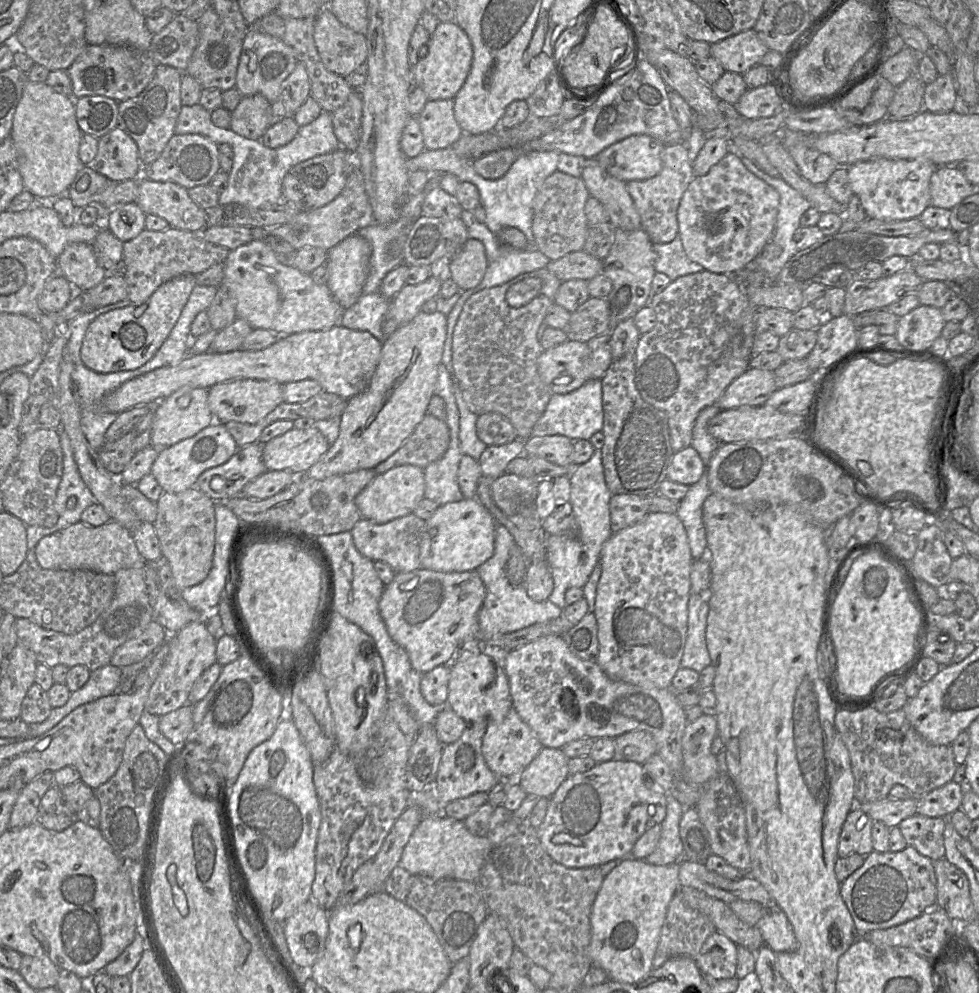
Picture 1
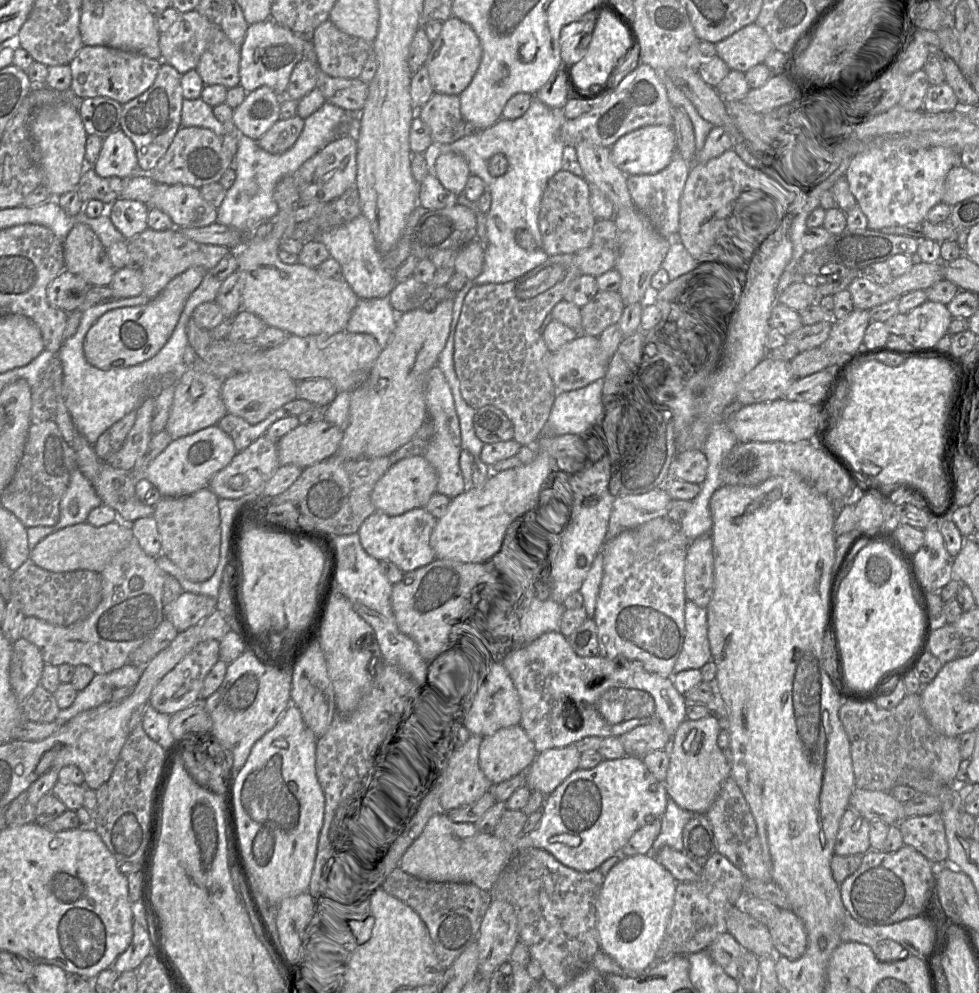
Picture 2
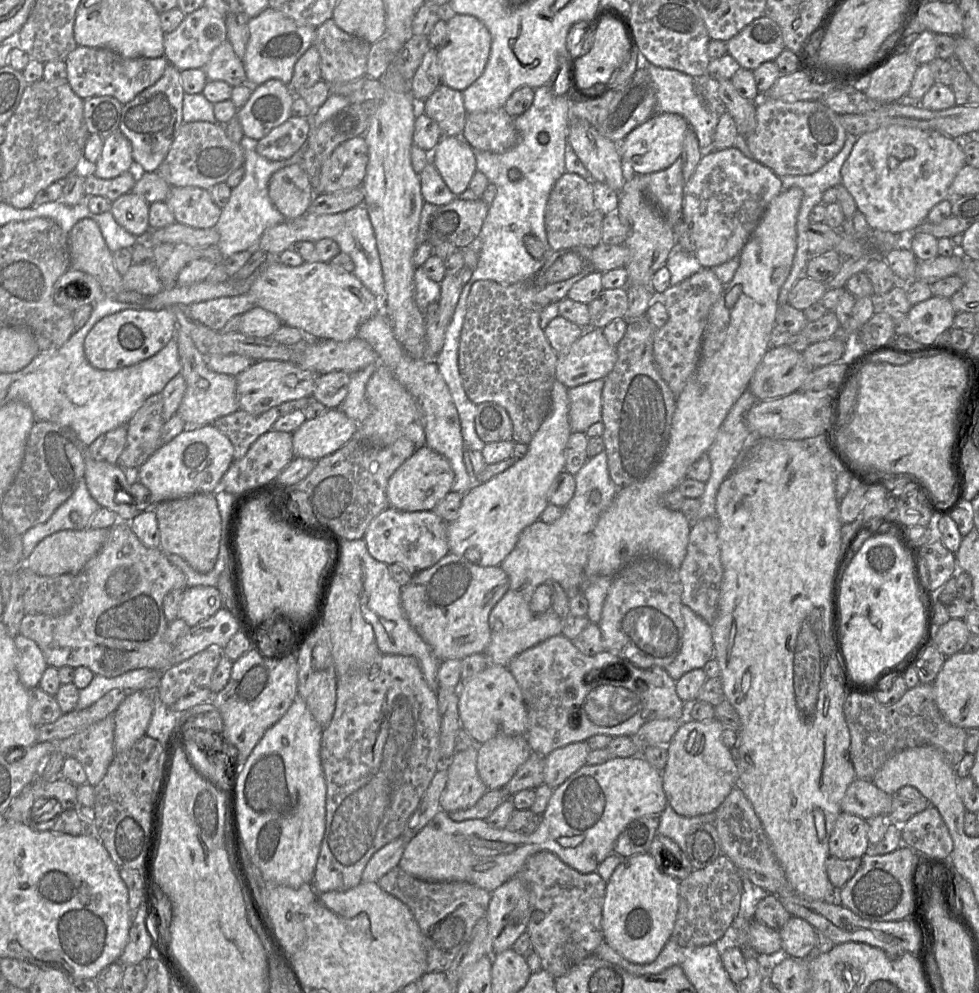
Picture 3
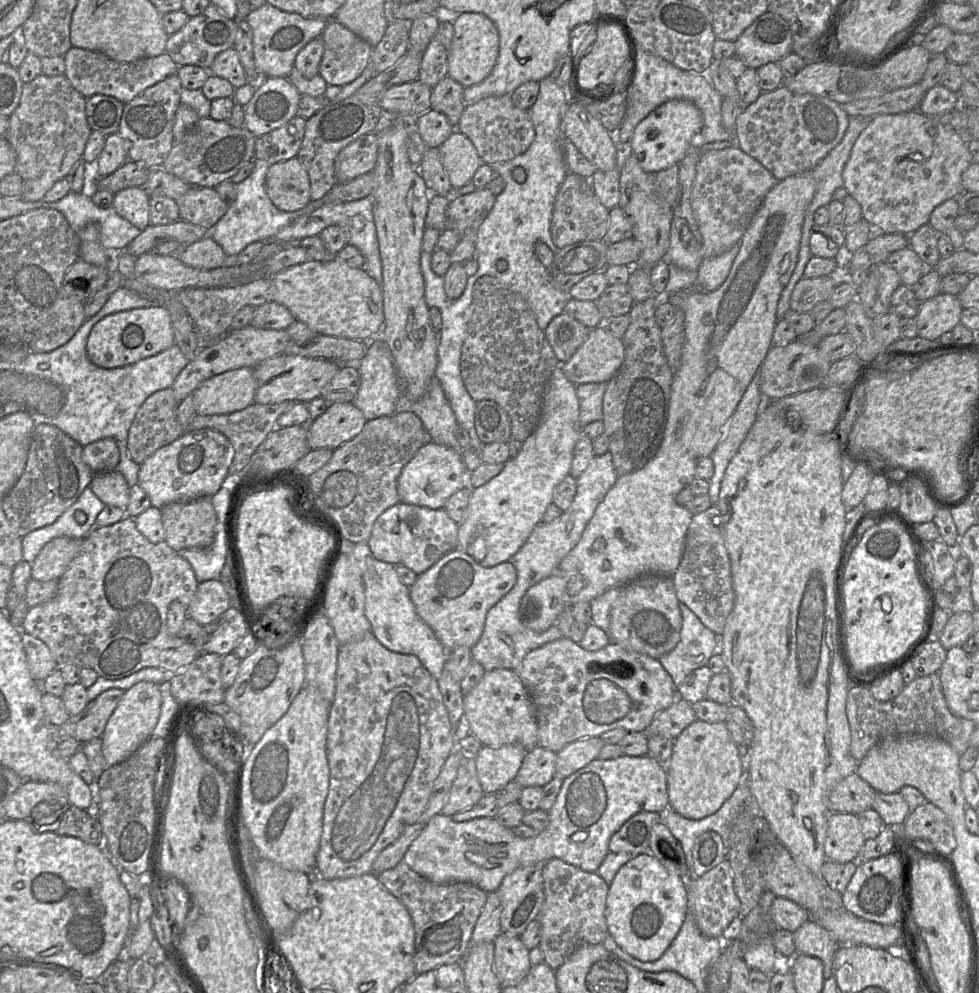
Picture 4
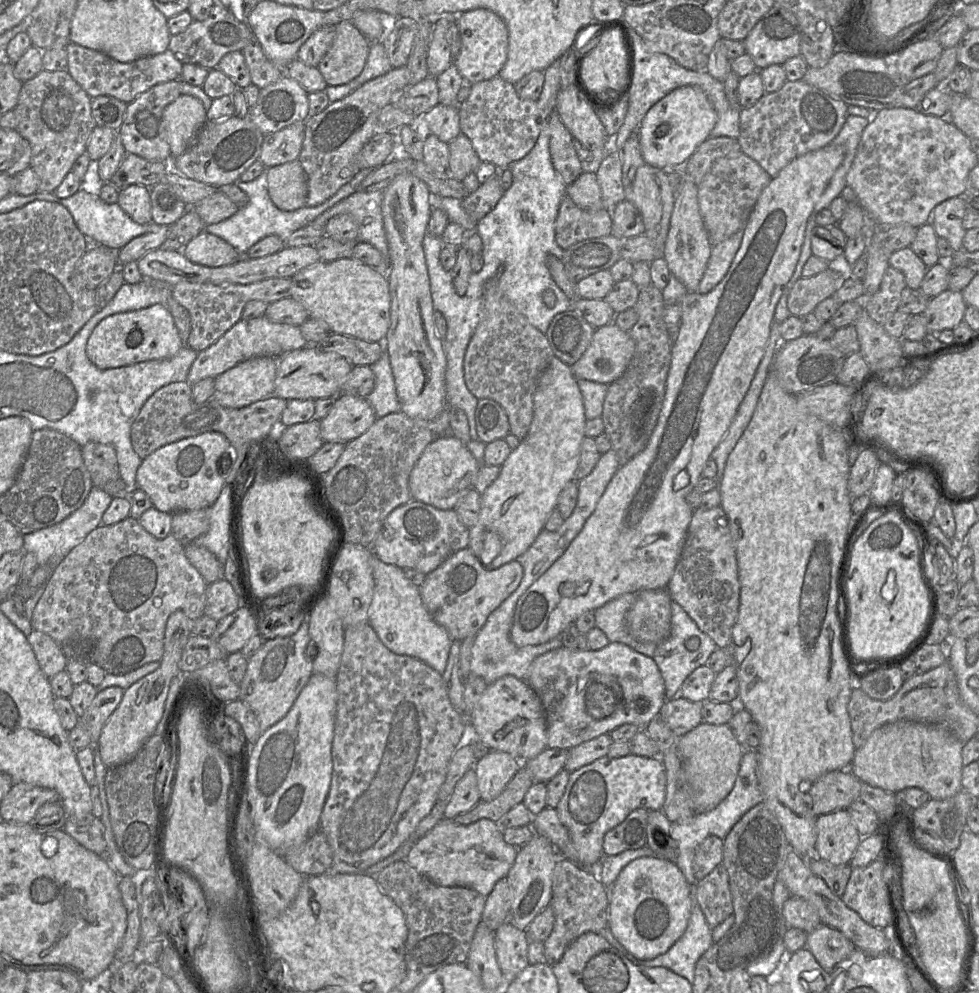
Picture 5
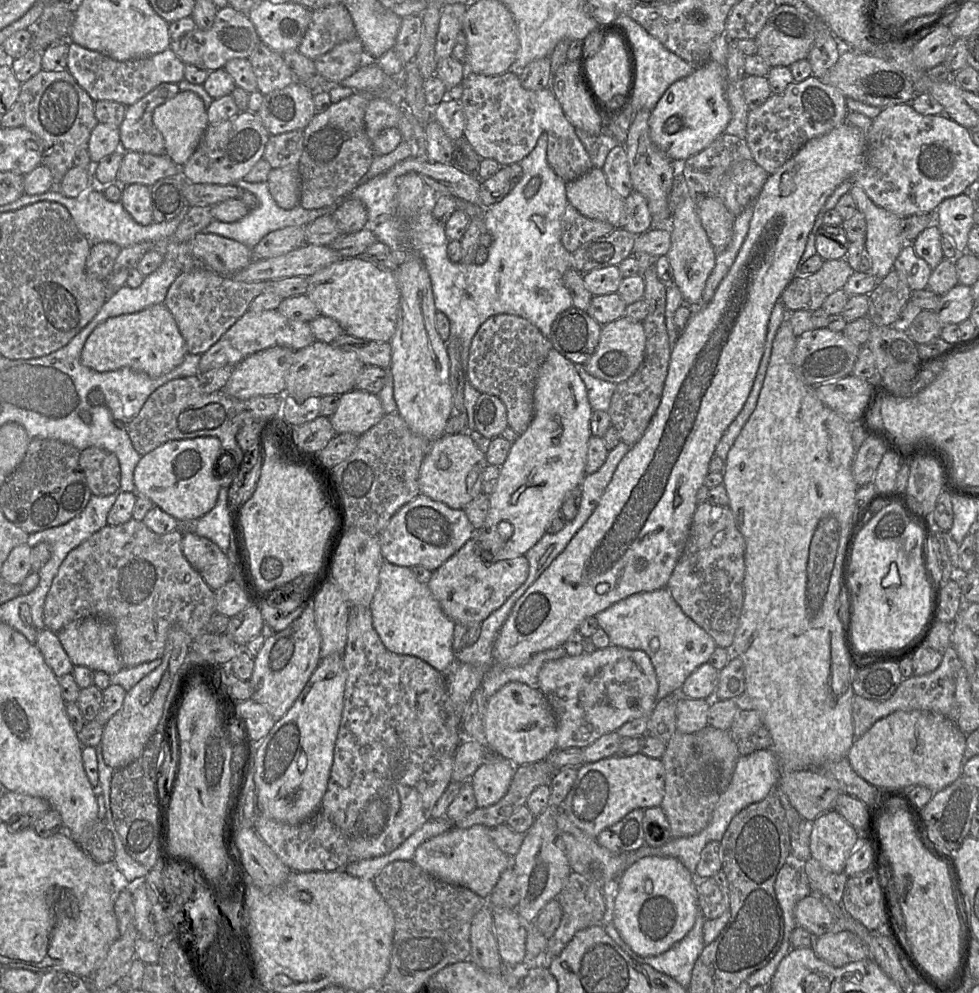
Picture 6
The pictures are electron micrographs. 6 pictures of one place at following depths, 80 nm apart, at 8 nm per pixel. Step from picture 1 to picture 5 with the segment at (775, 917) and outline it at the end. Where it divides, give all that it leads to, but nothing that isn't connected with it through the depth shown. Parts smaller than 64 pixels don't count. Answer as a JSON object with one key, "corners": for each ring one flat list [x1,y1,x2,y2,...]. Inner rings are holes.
{"corners":[[825,924,808,933,805,947,827,973,856,950,843,933]]}

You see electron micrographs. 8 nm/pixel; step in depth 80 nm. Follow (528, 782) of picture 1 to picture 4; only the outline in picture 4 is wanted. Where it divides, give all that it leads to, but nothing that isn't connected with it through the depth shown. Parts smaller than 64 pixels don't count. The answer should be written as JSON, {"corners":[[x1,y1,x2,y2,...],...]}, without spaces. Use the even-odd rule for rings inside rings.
{"corners":[[600,737,585,738,565,746,557,752,555,777,567,778,597,759,605,745]]}

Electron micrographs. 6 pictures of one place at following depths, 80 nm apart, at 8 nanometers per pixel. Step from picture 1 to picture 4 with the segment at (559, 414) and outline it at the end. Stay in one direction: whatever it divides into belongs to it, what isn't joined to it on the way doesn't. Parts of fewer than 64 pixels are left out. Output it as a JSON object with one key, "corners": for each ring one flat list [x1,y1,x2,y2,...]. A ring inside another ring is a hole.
{"corners":[[606,382,583,383,576,386,579,400,581,427,603,419,603,397,607,388]]}

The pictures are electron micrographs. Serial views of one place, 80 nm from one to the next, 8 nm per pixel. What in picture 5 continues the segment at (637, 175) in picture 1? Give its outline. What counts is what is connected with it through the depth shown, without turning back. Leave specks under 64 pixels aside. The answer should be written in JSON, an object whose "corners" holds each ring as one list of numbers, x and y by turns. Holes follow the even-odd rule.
{"corners":[[696,86,672,90,654,104,640,127,640,147,644,160,663,169,680,169,696,148,710,137,717,122,717,114,706,94]]}

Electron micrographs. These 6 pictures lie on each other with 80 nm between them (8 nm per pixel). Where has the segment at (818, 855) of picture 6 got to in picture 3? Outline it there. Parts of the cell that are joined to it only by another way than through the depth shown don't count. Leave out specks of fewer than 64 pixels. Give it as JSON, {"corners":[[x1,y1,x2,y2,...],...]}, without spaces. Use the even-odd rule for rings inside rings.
{"corners":[[841,812,835,821,828,847,829,855,841,860,862,858,869,847,866,820]]}

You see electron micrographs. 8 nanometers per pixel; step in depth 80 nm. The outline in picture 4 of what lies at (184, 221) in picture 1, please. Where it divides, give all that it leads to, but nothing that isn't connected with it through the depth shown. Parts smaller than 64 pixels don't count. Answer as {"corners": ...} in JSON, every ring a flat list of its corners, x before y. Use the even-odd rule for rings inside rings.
{"corners":[[191,187,176,203,180,220,205,229,210,229,216,224,229,207,215,189,206,187]]}

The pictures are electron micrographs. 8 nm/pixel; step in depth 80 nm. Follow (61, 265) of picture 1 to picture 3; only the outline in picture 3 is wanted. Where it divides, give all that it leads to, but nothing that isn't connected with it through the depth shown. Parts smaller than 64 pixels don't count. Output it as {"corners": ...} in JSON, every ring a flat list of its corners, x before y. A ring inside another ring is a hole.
{"corners":[[79,220,68,233,68,238,70,267,95,277,104,290,125,289,122,275,114,264,113,252,94,220]]}

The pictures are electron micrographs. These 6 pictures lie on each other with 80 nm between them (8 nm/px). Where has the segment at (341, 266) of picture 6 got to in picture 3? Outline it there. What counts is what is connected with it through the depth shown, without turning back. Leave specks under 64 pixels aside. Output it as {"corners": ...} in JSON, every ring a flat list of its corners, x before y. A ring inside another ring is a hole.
{"corners":[[278,261,264,265,251,284,248,294,254,297,256,306,274,313,283,325,299,329,305,338,330,339,339,342,357,337,359,326,380,312,380,299,352,273,329,262,304,262,300,266,287,266]]}

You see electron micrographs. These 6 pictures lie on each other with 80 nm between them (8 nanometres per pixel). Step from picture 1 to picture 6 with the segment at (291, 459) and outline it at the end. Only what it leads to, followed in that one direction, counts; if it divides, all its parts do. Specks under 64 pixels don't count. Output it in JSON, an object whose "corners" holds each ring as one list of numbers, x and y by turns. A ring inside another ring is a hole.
{"corners":[[353,389,340,396,336,412,329,418,336,435,362,435,385,416,377,395]]}

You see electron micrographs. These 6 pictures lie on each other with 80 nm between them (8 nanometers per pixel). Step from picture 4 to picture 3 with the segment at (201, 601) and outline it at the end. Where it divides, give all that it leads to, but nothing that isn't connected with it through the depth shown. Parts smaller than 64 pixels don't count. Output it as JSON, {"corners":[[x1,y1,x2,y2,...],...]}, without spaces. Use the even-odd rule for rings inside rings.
{"corners":[[187,587,180,602,178,618,193,627,215,614,221,607,221,596,216,587]]}

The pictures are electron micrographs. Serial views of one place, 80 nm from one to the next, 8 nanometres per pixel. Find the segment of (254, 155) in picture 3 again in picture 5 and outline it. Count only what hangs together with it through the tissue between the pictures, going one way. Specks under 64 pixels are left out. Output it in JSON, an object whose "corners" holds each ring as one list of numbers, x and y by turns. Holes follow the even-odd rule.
{"corners":[[266,168,260,176,250,182,241,182,238,180,235,183,237,187,248,196,247,204,239,208,238,211,228,219,216,224,206,225,204,231,225,240,233,246,241,256,244,256,250,247,267,236,276,235,285,239,294,231,310,224,327,209,358,191,361,182,373,169,375,168,361,169,351,181,343,185,333,196,318,206,304,206,294,211,281,211,273,204,268,195]]}

